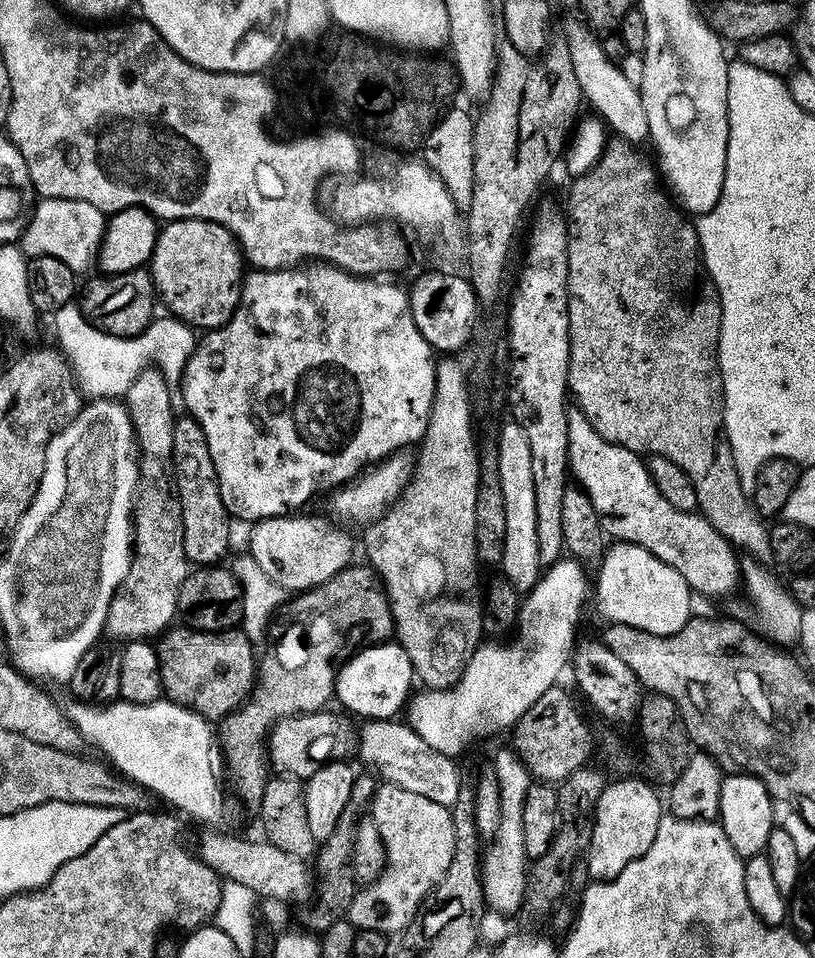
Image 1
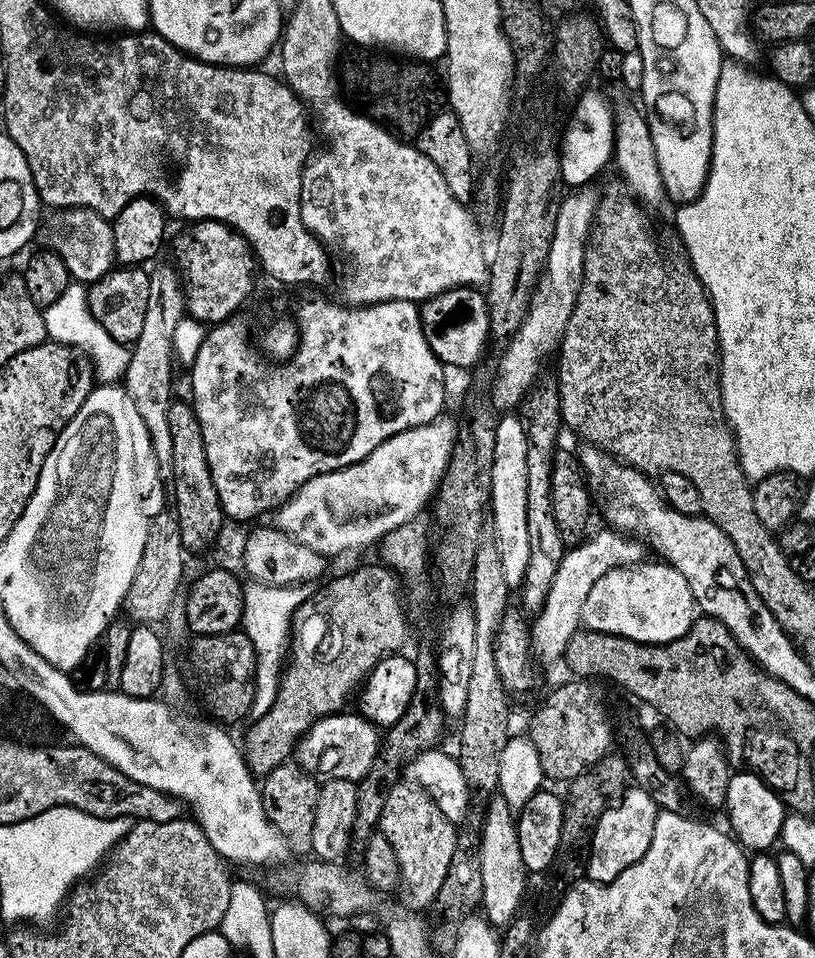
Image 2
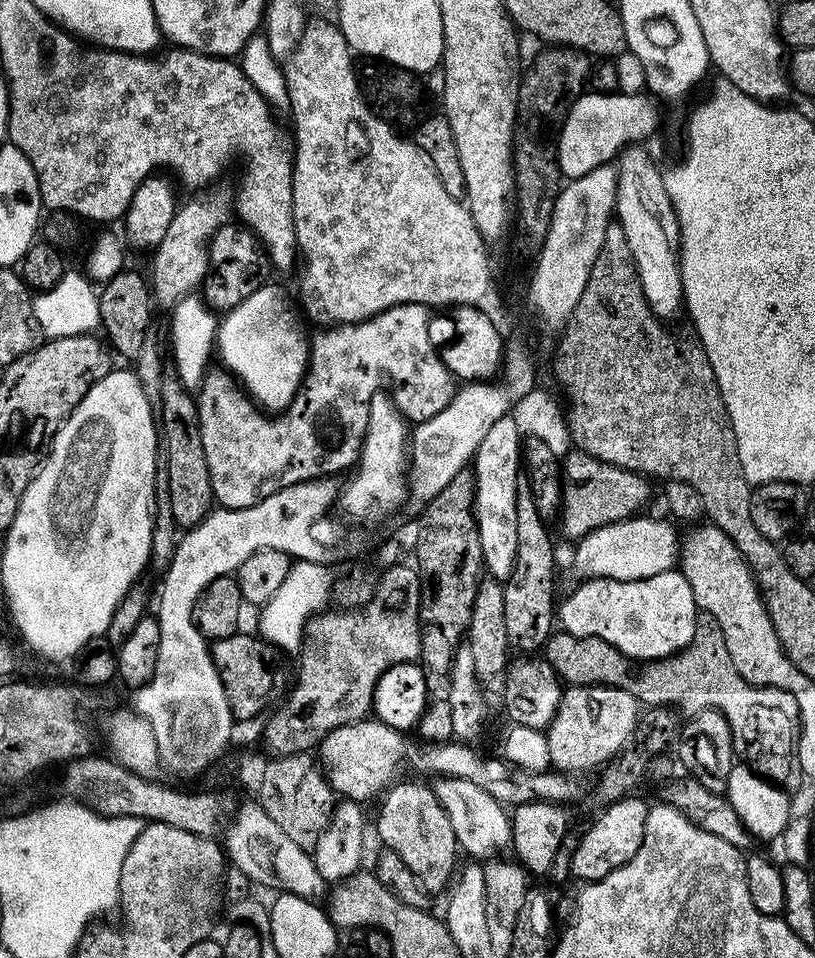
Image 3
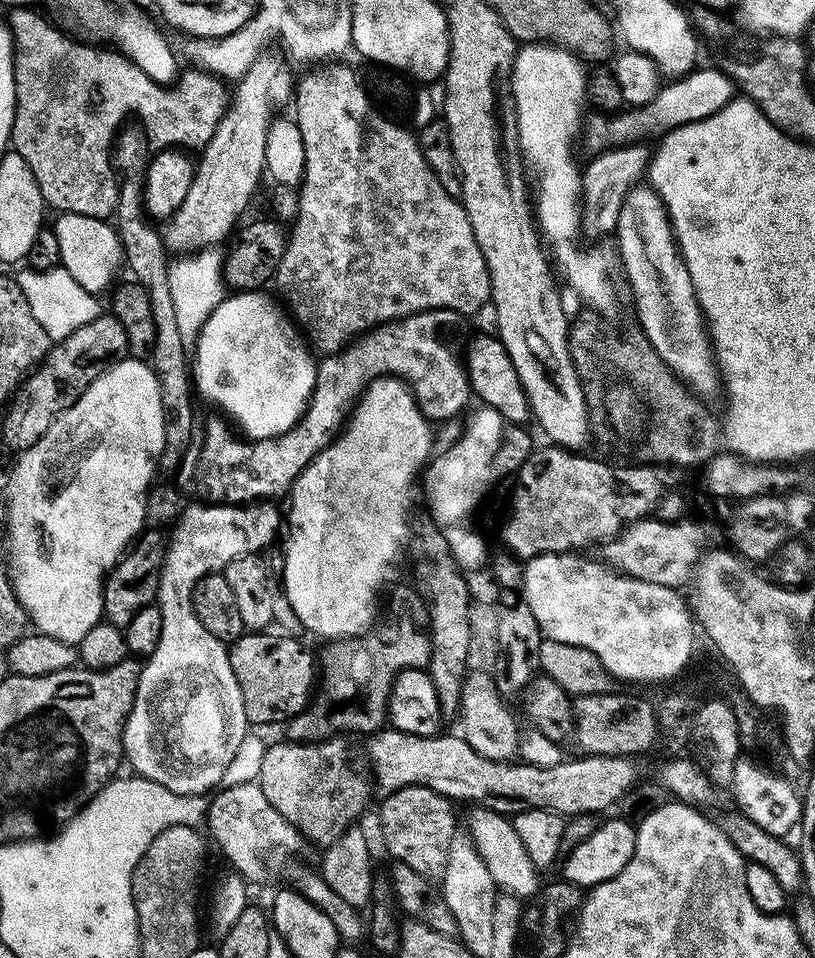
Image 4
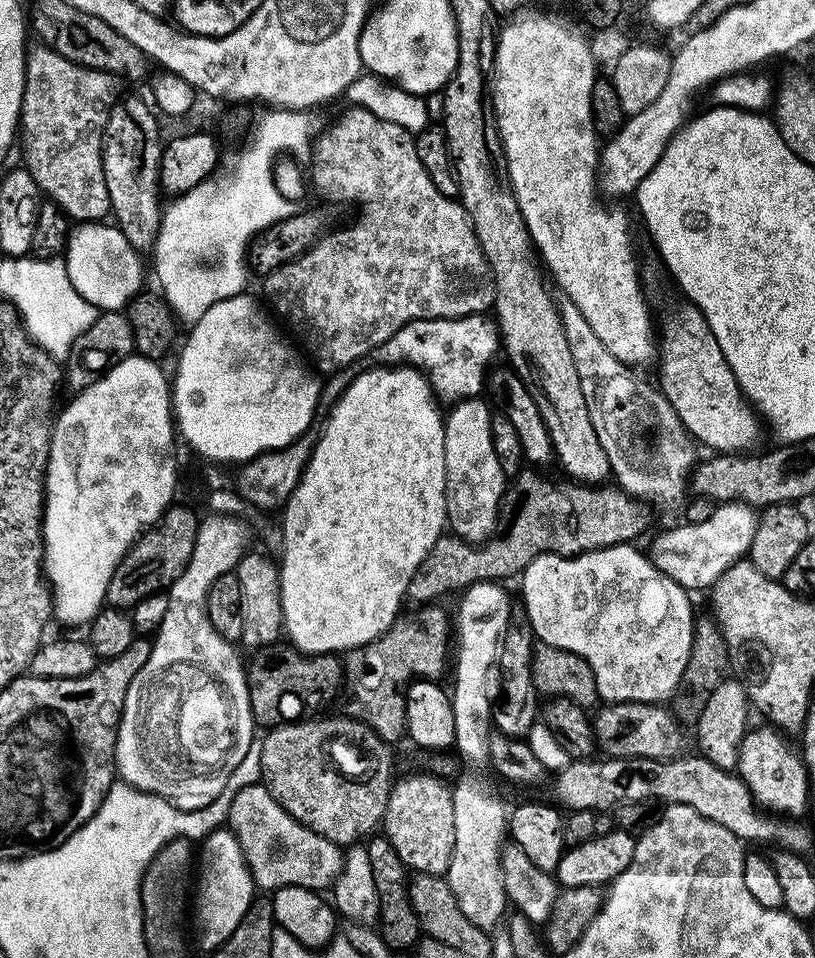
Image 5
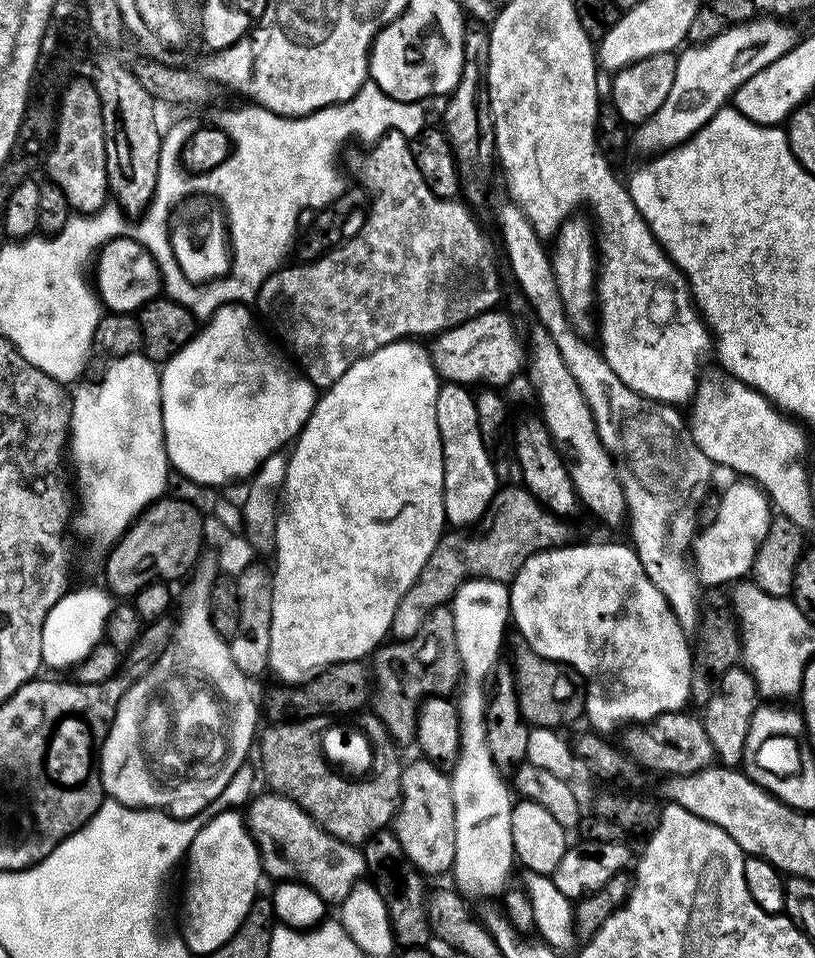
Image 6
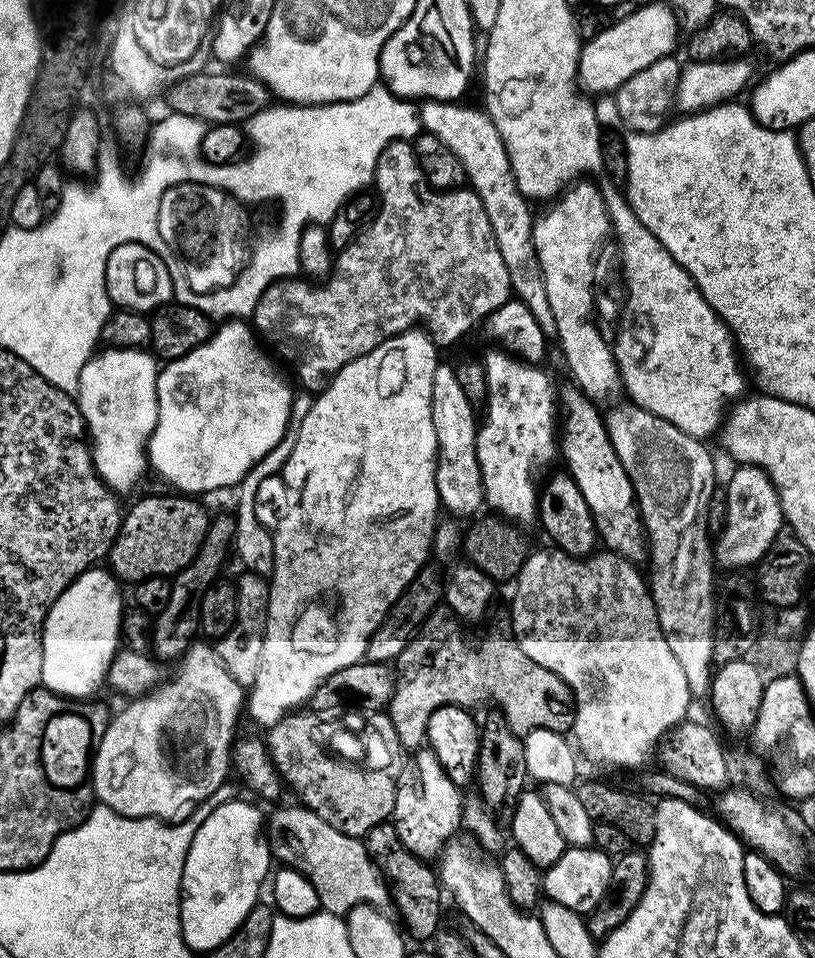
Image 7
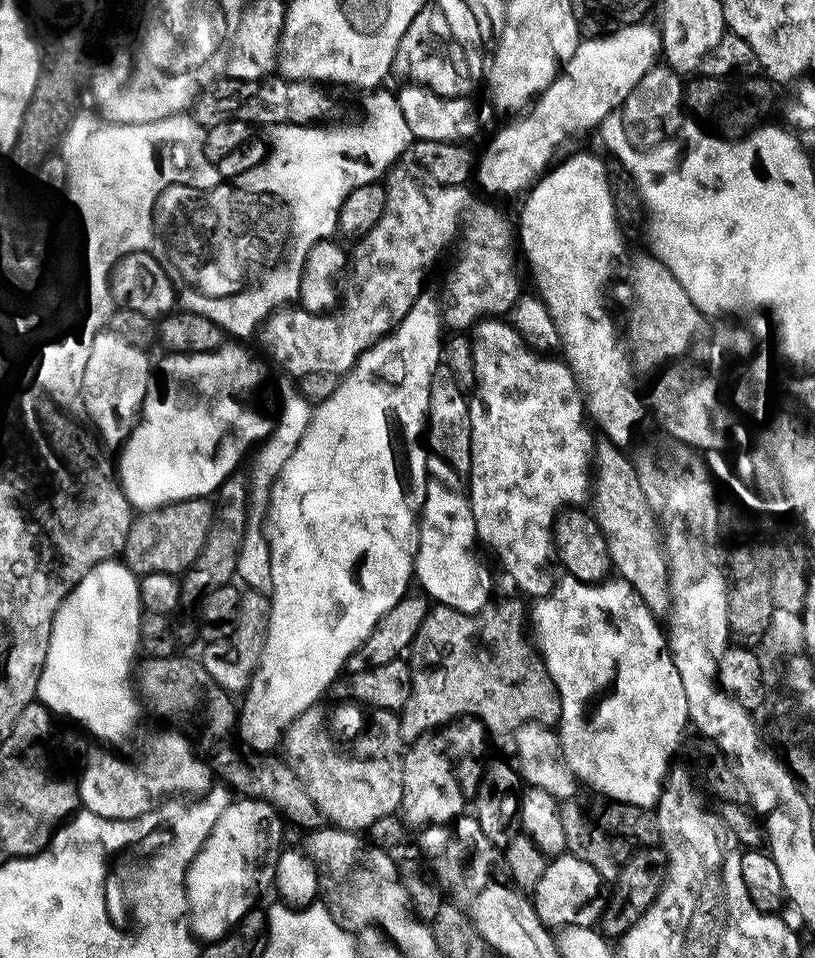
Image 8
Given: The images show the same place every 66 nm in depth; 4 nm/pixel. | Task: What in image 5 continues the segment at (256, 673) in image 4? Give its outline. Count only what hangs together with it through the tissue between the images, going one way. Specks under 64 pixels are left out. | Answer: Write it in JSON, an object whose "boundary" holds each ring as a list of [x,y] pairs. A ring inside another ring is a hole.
{"boundary":[[[273,646],[255,653],[246,668],[250,710],[257,725],[265,729],[278,724],[290,724],[301,717],[312,718],[332,699],[337,699],[342,688],[342,660],[339,655],[310,656],[291,646]]]}

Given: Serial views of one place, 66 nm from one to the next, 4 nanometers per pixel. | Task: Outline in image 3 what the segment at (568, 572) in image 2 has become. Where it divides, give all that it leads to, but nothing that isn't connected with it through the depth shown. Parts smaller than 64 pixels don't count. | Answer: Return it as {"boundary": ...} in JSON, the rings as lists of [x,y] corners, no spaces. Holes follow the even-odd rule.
{"boundary":[[[635,516],[604,525],[577,541],[574,570],[581,579],[646,580],[673,571],[679,563],[680,536],[671,521]]]}

